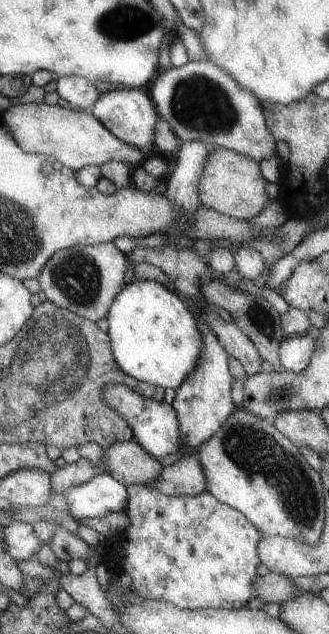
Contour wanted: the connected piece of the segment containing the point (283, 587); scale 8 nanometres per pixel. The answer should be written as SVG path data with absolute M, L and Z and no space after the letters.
M269 571L263 576L256 575L251 582L255 590L255 598L261 599L265 603L281 604L285 600L293 600L299 596L299 588L291 577L284 574L275 574Z

